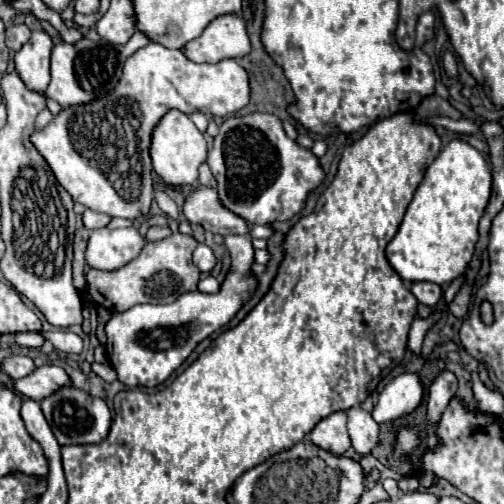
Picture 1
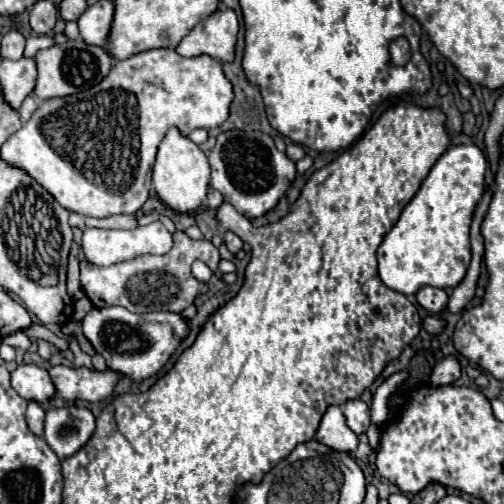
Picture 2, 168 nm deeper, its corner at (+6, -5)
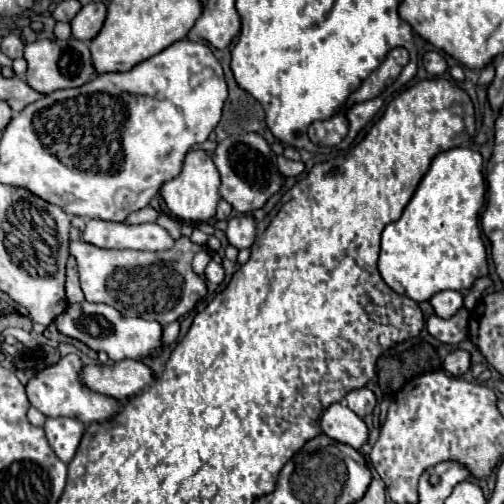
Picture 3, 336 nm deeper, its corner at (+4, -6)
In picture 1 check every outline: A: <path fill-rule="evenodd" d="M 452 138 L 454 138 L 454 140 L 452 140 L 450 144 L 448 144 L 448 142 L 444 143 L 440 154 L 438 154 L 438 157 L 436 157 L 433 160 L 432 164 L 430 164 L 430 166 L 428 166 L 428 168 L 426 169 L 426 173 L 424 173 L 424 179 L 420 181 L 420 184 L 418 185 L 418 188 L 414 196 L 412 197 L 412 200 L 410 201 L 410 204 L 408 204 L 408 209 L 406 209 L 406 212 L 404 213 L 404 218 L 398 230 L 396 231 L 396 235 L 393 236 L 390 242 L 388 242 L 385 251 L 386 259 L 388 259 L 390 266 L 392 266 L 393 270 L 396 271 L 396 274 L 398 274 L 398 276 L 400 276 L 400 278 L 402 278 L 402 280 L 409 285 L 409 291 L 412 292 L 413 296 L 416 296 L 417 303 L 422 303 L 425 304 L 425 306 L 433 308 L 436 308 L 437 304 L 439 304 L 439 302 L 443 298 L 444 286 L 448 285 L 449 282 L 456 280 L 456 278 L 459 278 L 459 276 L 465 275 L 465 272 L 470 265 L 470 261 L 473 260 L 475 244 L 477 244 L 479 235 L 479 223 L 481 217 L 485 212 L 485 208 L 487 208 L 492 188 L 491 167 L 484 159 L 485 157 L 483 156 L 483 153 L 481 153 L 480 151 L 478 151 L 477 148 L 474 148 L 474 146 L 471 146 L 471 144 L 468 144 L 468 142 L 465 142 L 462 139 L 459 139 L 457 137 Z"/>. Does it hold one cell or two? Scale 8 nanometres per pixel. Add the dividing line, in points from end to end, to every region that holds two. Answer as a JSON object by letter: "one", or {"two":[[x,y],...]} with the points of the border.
{"A":{"two":[[409,285],[413,281],[427,280],[443,286]]}}

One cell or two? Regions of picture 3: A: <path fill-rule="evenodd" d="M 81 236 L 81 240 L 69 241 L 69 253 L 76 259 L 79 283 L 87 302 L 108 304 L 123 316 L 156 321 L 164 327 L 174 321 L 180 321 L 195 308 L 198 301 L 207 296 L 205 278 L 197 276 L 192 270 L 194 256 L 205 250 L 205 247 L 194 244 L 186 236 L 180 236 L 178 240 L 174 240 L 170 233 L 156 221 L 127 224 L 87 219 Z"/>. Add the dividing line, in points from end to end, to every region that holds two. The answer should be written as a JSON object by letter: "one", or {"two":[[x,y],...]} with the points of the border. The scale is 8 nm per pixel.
{"A":{"two":[[82,239],[104,248],[144,250],[168,249],[175,240]]}}

